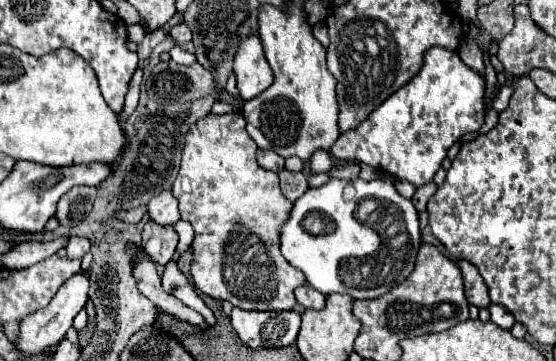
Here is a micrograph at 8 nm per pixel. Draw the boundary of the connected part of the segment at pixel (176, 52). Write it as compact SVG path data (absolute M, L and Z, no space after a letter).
M176 44L169 52L173 61L180 65L192 65L197 62L195 55L184 50L180 45Z

